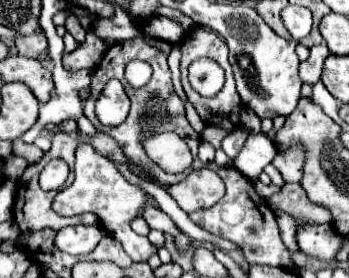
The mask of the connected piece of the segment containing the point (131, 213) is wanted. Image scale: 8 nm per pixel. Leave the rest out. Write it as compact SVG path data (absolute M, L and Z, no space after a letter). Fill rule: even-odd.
M81 145L77 149L75 181L71 187L61 189L57 193L57 197L53 201L53 209L59 215L75 215L75 213L87 213L87 211L95 213L99 217L101 229L107 235L111 235L113 239L117 239L133 261L147 261L153 253L157 253L157 249L149 243L147 237L141 237L131 229L133 217L137 217L145 209L147 201L149 201L149 195L141 187L129 183L111 161L107 161L105 157L95 153L93 147Z

